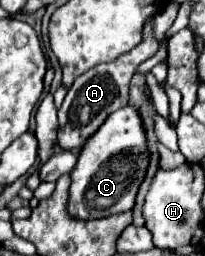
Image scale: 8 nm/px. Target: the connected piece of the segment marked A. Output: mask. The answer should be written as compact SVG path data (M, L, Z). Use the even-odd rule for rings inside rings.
M152 20L146 22L144 28L144 42L140 46L136 46L132 52L120 56L118 60L114 60L112 64L100 64L90 68L88 72L84 72L82 76L78 76L78 80L70 86L62 108L58 110L58 118L60 118L60 128L58 128L58 142L62 150L82 150L86 140L104 124L104 120L118 108L128 104L128 88L130 88L130 80L136 72L136 68L152 58L158 50L158 42L154 38L152 32Z

